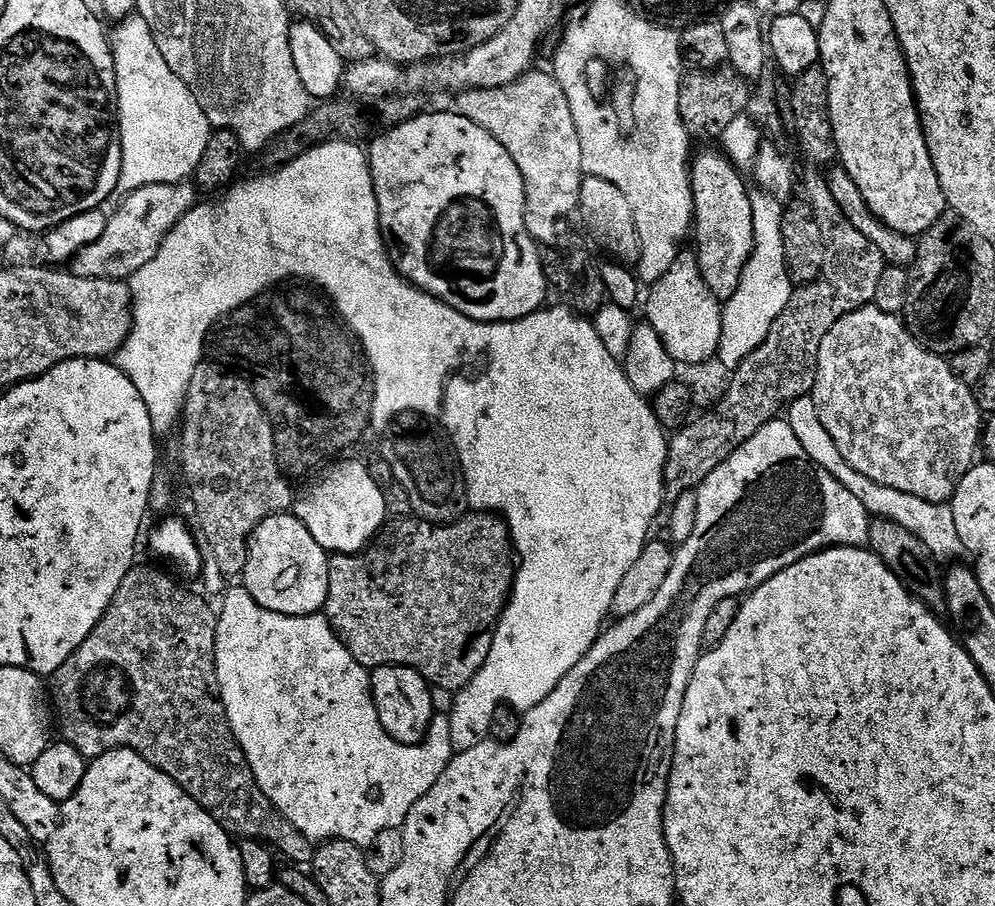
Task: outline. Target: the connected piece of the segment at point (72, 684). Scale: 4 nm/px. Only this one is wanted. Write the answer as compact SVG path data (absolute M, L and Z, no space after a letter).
M134 566L126 574L126 578L122 578L122 586L118 586L118 594L114 594L110 606L106 610L106 614L102 614L98 626L94 626L94 630L86 638L86 642L82 642L82 646L78 646L75 654L50 677L50 696L54 701L55 715L56 712L60 715L60 728L64 731L63 739L70 746L74 746L74 750L78 750L85 758L95 758L115 748L134 750L139 756L146 758L146 762L150 762L150 766L162 770L175 784L180 784L182 790L186 794L190 794L190 798L194 798L194 802L198 802L198 806L205 808L233 837L246 840L263 840L271 845L281 857L284 855L288 859L285 861L296 866L311 865L314 851L313 841L308 840L306 834L302 834L302 830L295 828L268 801L266 794L262 794L262 790L246 762L246 754L240 749L240 743L236 741L228 725L226 710L220 697L218 674L216 673L217 613L202 597L195 596L192 592L187 592L182 585L175 584L166 573L159 572L156 568L140 567Z

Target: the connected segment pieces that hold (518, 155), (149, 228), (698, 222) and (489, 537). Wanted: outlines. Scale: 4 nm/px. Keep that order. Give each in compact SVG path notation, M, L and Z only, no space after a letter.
M529 70L505 88L469 88L455 97L455 111L470 122L482 126L514 158L514 166L522 174L524 183L524 210L529 232L548 232L555 220L577 211L579 188L585 178L582 166L582 144L578 142L578 126L574 126L574 114L570 114L570 102L551 71Z
M191 183L155 184L142 186L119 201L116 213L108 217L108 225L92 245L86 245L70 260L70 271L82 278L102 278L103 280L127 281L162 246L170 230L198 203L197 189Z
M704 152L690 164L694 240L696 236L694 255L710 294L714 294L721 302L727 302L740 289L744 267L756 247L756 235L752 218L752 196L740 177L743 176L741 169L727 156L716 152Z
M487 512L477 516L466 516L453 520L447 526L429 524L427 520L419 518L396 518L385 523L376 533L371 544L359 554L332 554L328 557L328 573L330 574L330 590L326 615L330 626L336 631L336 637L354 654L354 658L362 667L375 670L387 664L400 664L404 668L413 668L423 680L427 680L433 689L441 688L444 692L455 694L470 683L474 674L482 670L486 658L492 649L492 633L500 623L500 615L508 604L508 597L512 594L514 579L514 549L512 537L508 534L507 523L501 517Z

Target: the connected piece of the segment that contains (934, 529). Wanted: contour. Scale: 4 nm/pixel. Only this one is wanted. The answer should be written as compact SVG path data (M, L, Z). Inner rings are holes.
M803 396L790 404L786 410L786 419L788 425L794 430L794 436L798 438L798 442L802 443L804 451L811 460L841 482L842 486L845 486L846 490L850 491L858 502L861 502L871 517L894 521L906 530L910 530L937 558L946 560L952 557L956 558L952 560L962 560L967 557L968 553L962 543L962 538L959 537L951 505L927 502L924 498L893 490L874 482L864 474L858 474L839 453L838 446L830 438L830 434L826 433L826 428L822 426L821 419L818 418L817 407L814 406L811 397Z

